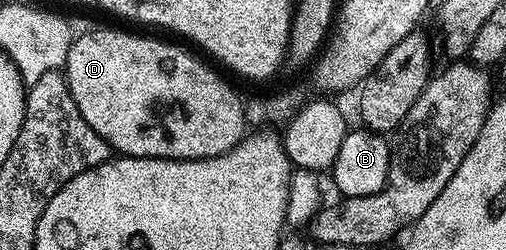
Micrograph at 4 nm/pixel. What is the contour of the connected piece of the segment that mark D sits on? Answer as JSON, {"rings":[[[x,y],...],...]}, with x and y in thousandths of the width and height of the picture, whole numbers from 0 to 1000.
{"rings":[[[178,120],[172,136],[156,132],[134,196],[126,292],[142,400],[150,400],[150,432],[158,432],[158,464],[166,464],[178,508],[215,576],[219,604],[235,620],[253,632],[425,632],[451,608],[468,568],[488,548],[490,500],[480,396],[470,396],[468,368],[427,284],[413,280],[395,236],[381,232],[372,204],[358,200],[336,168],[318,168],[312,152],[287,152],[281,136],[255,136],[249,120]]]}

